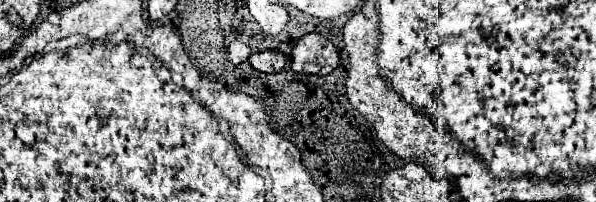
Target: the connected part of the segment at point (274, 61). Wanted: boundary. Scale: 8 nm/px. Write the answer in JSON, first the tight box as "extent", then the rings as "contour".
{"extent":[249,50,287,72],"contour":[[[265,50],[265,52],[257,52],[249,56],[249,62],[255,70],[259,72],[279,72],[283,70],[283,66],[287,64],[287,58],[281,52],[275,50]]]}

